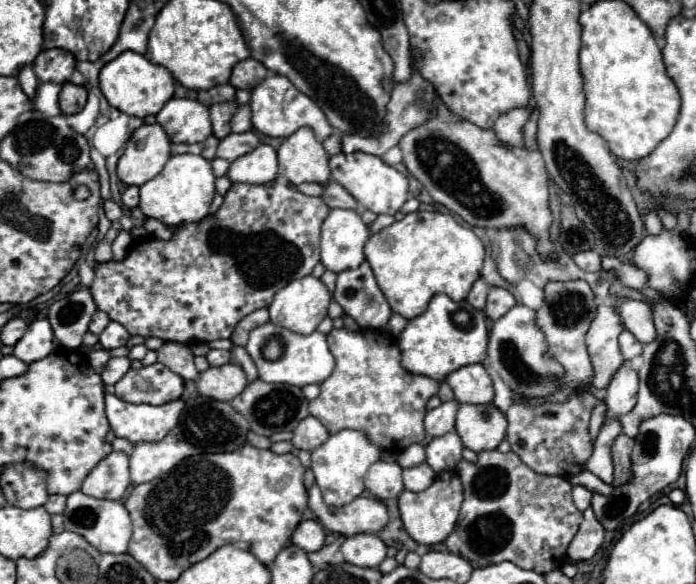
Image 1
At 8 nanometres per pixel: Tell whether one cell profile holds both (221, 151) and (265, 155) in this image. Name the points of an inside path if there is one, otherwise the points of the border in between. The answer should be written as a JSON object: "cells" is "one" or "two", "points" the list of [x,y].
{"cells":"two","points":[[230,163],[234,162],[236,158],[251,152],[263,141]]}

